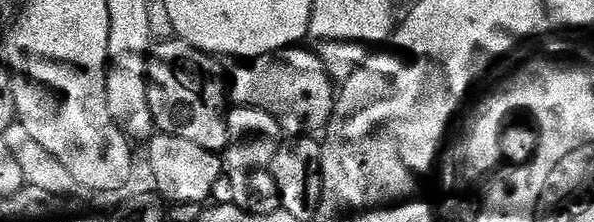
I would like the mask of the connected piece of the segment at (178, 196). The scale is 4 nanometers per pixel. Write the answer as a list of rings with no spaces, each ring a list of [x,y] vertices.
[[[166,132],[150,136],[147,147],[149,147],[149,172],[157,183],[156,191],[166,201],[173,204],[199,202],[202,205],[208,201],[208,196],[216,190],[217,183],[221,180],[223,160],[218,153],[203,150],[203,146],[187,142],[187,138],[179,138]]]

